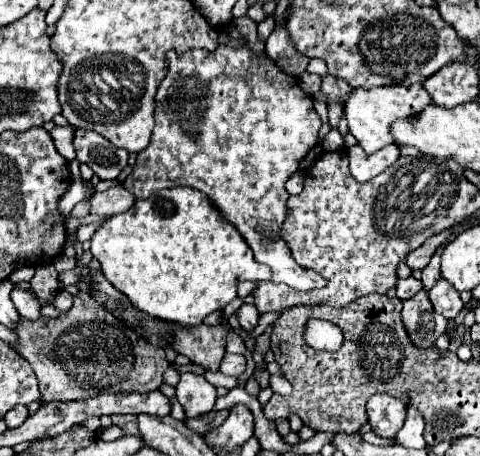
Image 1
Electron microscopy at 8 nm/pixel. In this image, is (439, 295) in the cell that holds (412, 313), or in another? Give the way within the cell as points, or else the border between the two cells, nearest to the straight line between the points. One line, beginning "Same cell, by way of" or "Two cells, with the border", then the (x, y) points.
Two cells, with the border (429, 291), (430, 301), (433, 305), (434, 311), (437, 314), (443, 315), (448, 320)

